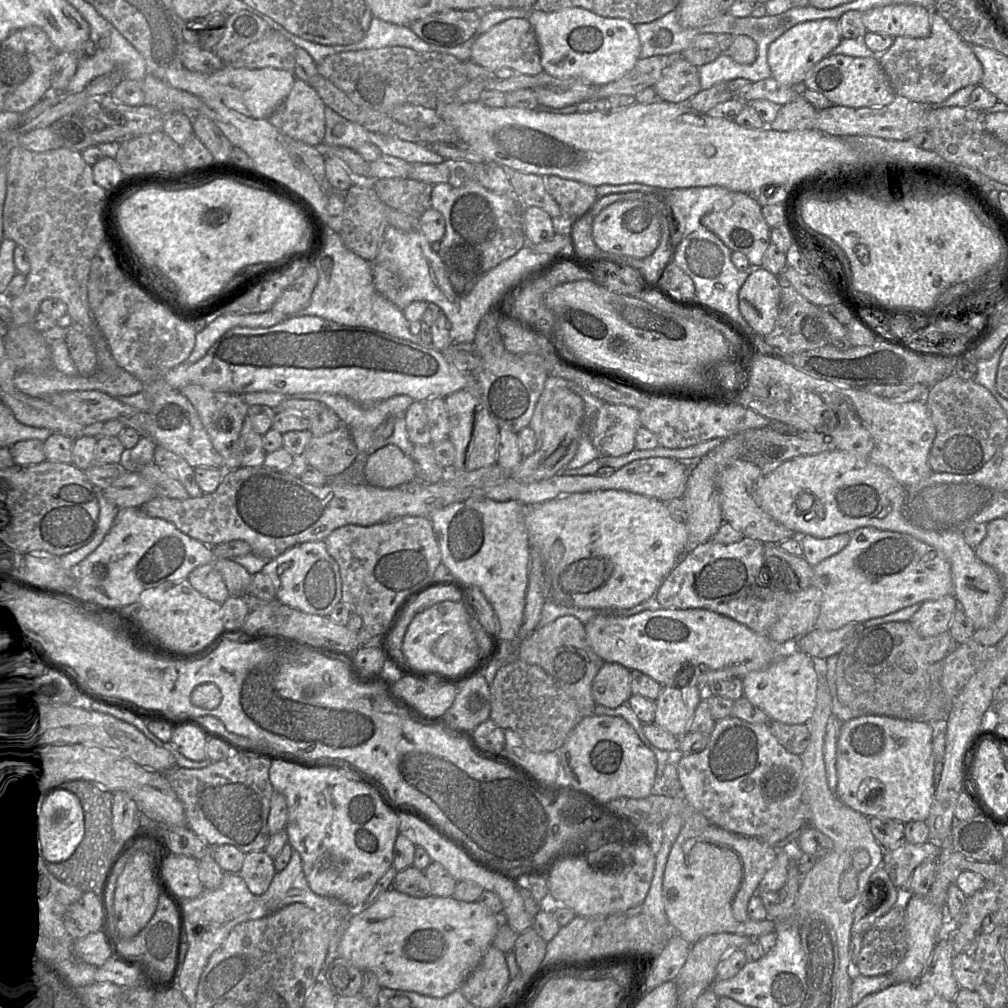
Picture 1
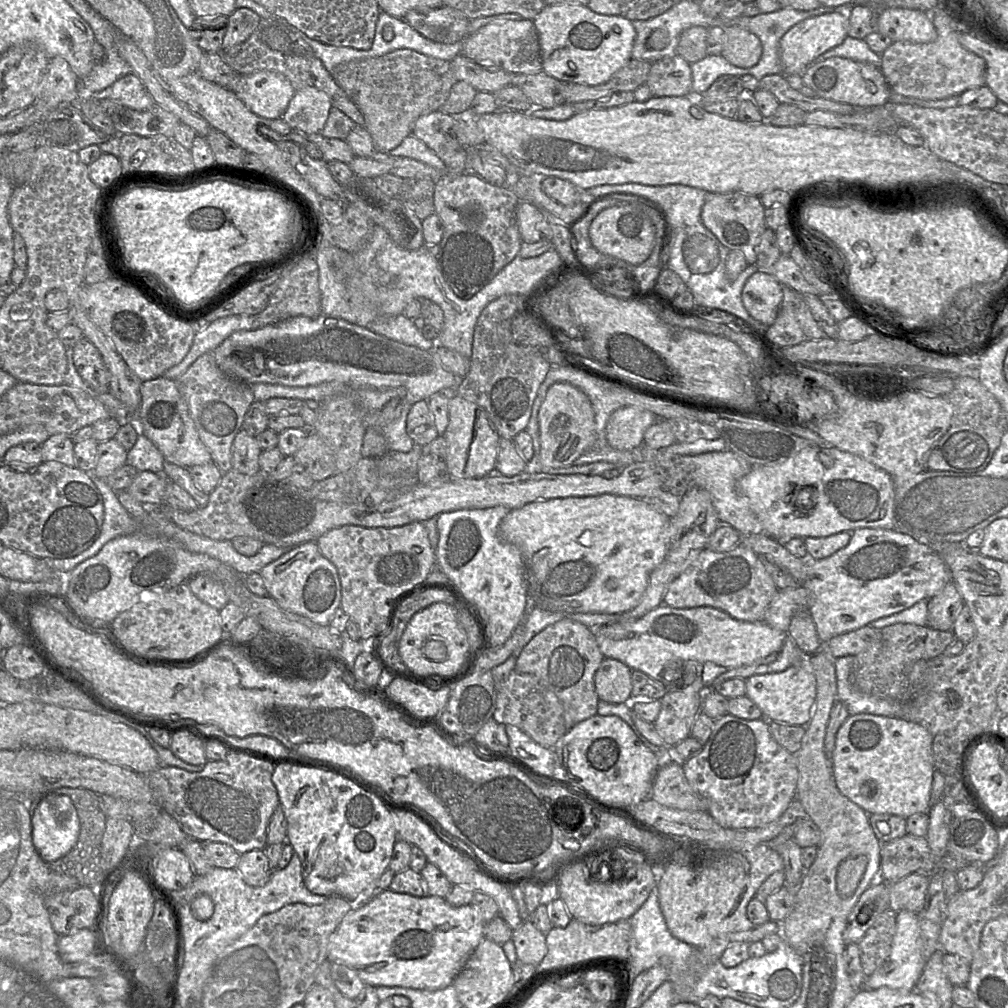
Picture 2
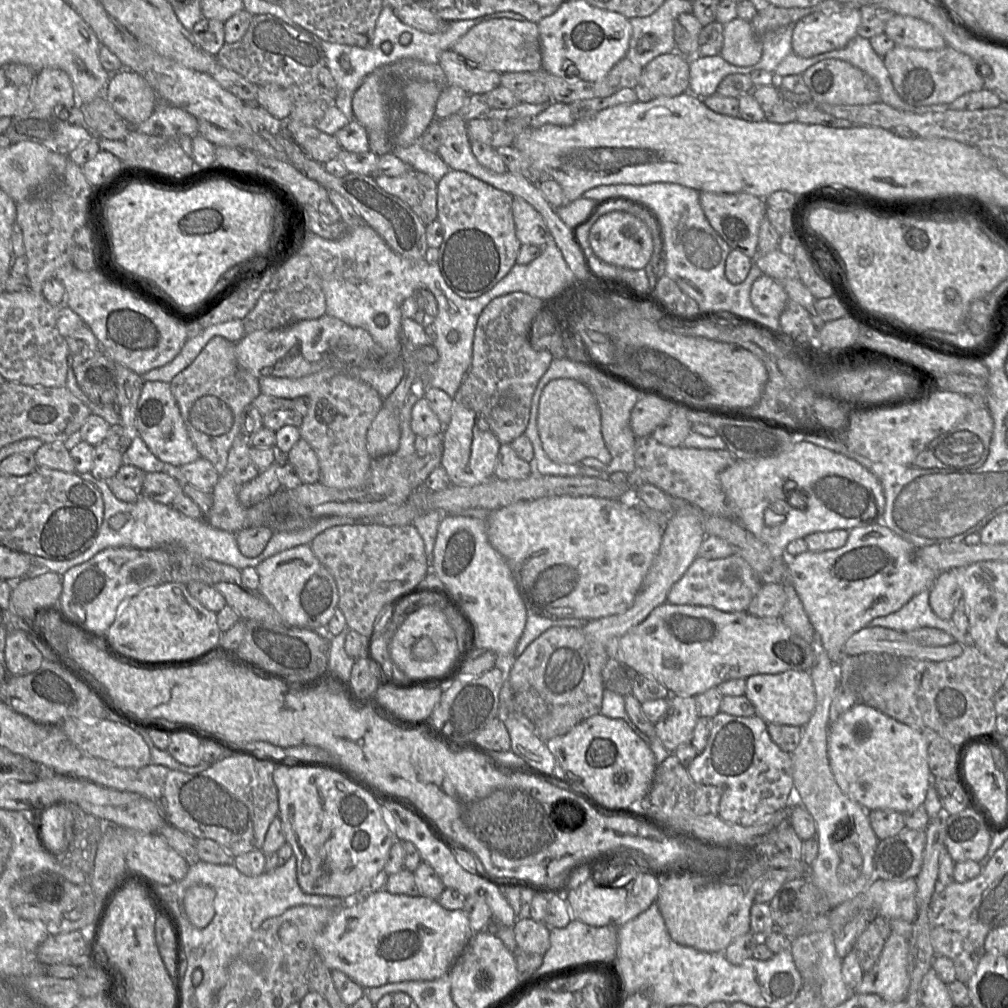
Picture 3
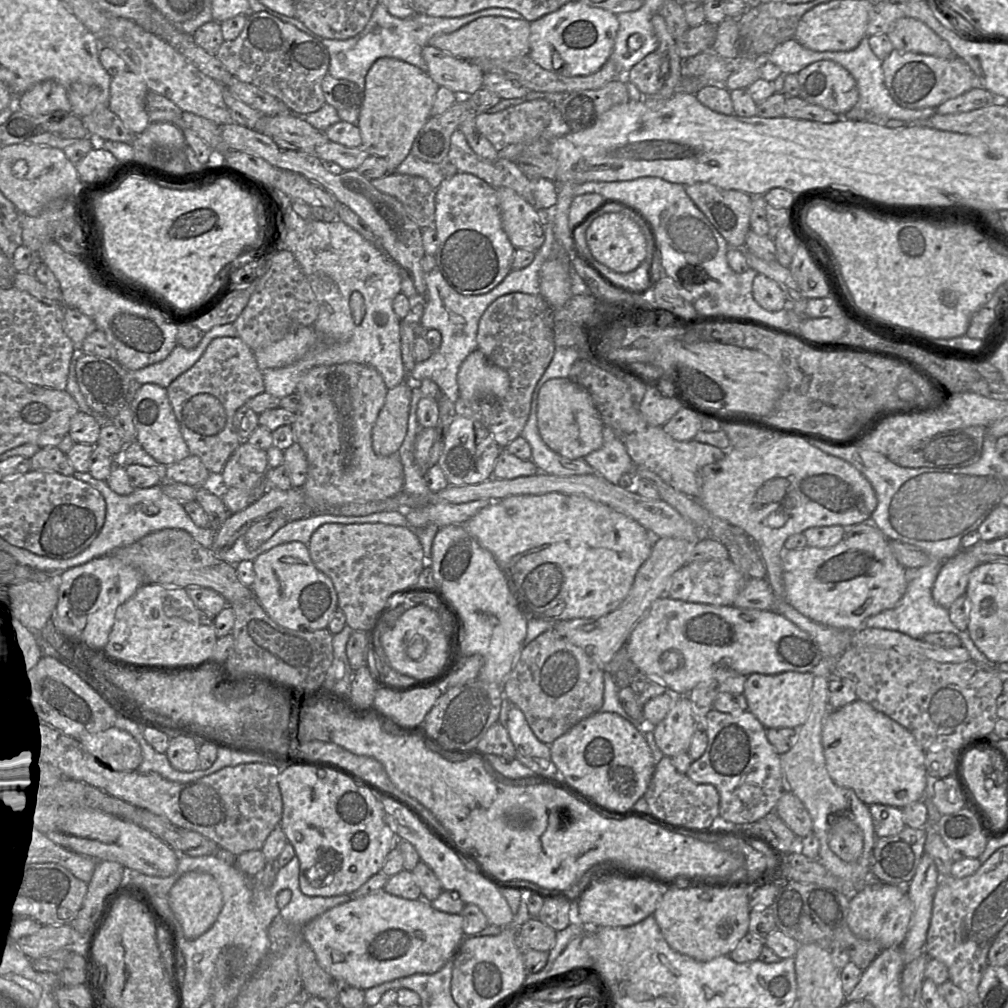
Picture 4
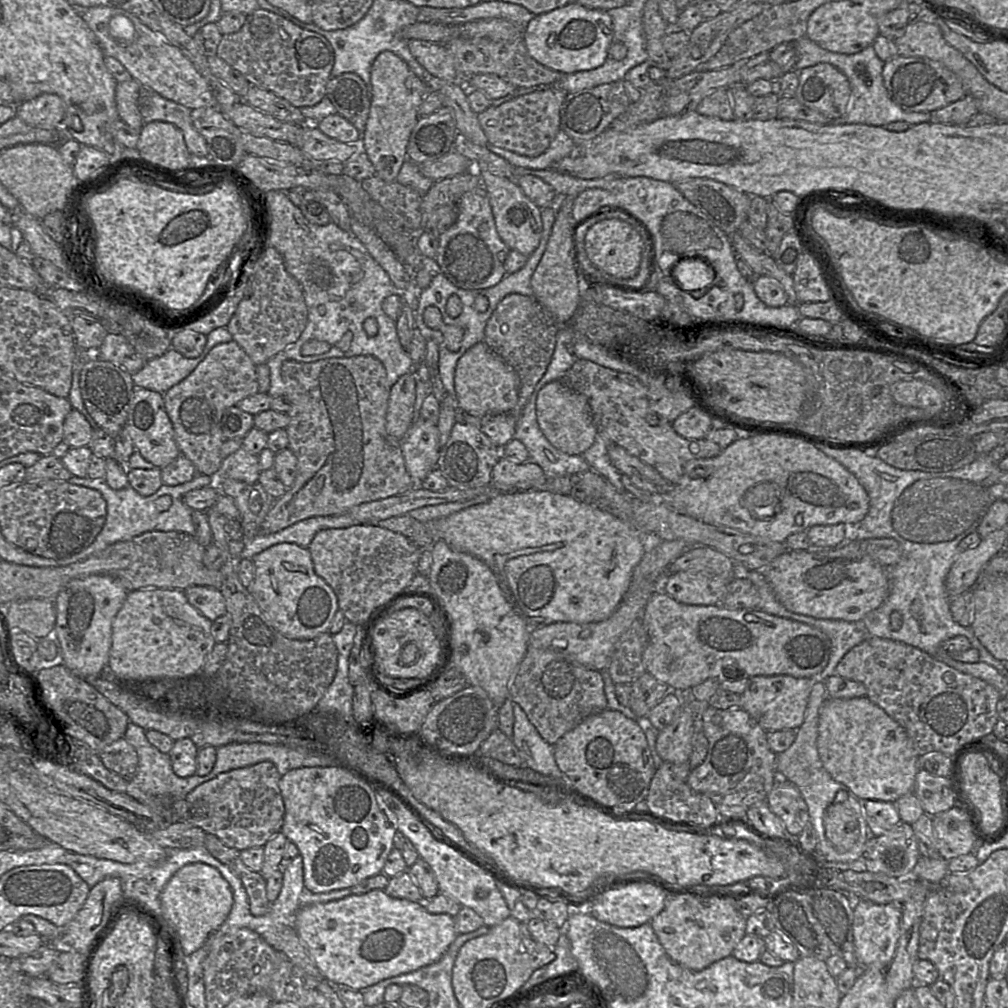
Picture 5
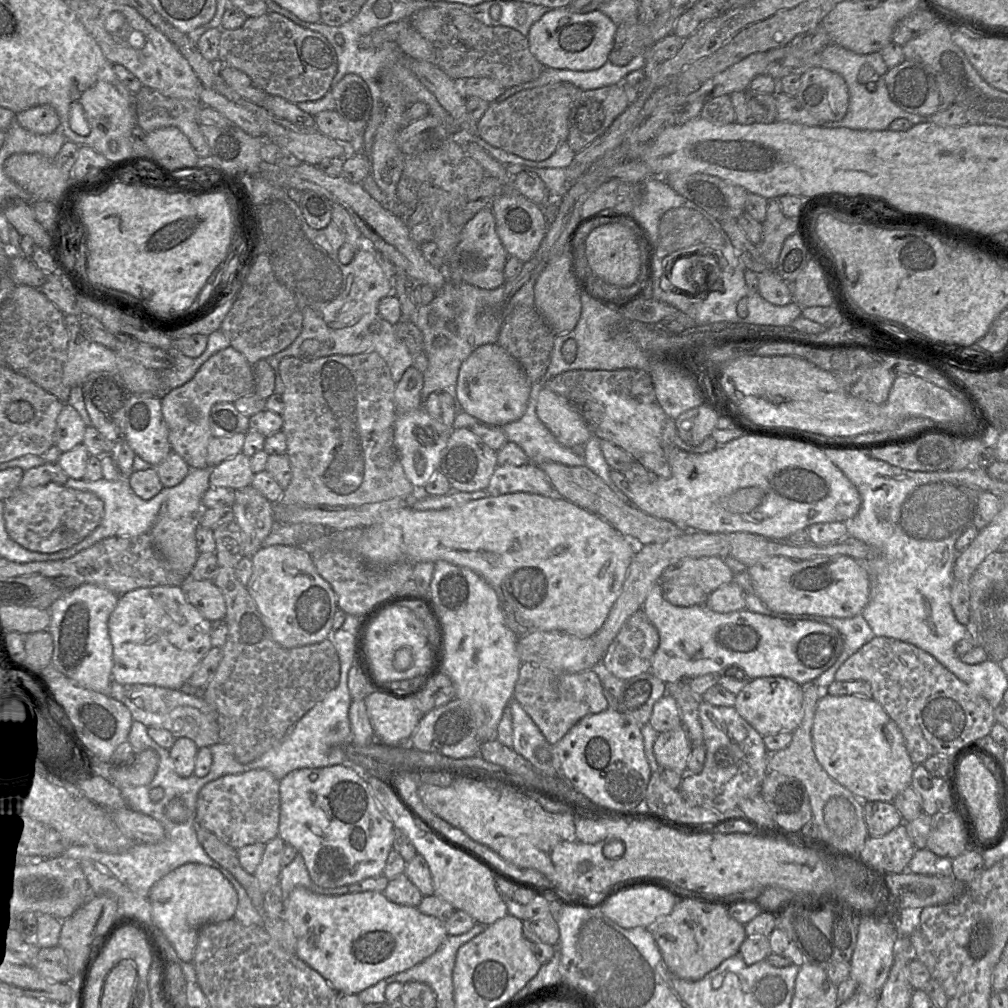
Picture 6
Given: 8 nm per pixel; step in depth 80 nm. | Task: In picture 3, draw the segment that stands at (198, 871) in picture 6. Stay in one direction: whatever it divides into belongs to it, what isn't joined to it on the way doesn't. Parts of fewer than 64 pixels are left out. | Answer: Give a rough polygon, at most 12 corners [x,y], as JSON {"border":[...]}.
{"border":[[193,885],[184,893],[189,922],[206,927],[215,915],[215,891]]}

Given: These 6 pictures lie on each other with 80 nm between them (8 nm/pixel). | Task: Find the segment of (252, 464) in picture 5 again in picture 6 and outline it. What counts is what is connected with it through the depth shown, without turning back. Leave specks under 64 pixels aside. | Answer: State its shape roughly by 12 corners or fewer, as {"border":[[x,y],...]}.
{"border":[[240,452],[212,467],[210,487],[251,485],[250,457]]}

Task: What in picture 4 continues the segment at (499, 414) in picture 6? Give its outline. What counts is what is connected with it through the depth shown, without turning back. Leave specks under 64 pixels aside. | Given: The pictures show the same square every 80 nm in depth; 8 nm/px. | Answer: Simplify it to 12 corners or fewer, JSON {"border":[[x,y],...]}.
{"border":[[478,348],[461,364],[464,400],[501,400],[507,372]]}

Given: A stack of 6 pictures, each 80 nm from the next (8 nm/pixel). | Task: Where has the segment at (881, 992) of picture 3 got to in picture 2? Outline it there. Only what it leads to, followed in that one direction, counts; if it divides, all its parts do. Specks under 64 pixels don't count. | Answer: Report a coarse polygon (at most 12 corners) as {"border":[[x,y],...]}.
{"border":[[902,910],[887,962],[861,989],[913,991],[927,961],[918,915]]}

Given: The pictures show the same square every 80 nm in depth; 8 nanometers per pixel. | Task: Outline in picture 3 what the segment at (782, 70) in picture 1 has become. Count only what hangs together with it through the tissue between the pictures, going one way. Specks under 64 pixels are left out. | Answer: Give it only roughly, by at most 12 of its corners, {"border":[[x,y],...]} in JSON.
{"border":[[860,6],[796,22],[792,52],[808,58],[857,35]]}

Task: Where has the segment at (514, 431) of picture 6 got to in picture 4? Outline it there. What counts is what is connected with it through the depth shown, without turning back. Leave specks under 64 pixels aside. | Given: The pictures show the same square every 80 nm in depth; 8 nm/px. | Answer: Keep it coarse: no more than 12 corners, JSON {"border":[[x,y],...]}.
{"border":[[530,407],[521,432],[539,472],[554,476],[594,474],[584,458],[569,459],[551,450]]}

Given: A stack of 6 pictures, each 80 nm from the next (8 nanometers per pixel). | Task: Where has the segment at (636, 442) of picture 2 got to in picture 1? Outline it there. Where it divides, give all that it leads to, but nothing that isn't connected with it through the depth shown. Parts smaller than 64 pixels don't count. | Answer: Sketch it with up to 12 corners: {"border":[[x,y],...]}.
{"border":[[604,403],[592,444],[602,456],[635,449],[639,410]]}

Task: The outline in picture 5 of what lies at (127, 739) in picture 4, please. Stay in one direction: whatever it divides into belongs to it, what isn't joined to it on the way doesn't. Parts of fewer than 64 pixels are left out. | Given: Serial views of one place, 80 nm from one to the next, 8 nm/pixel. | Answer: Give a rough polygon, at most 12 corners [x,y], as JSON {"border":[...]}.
{"border":[[124,737],[98,756],[106,768],[127,778],[139,762]]}

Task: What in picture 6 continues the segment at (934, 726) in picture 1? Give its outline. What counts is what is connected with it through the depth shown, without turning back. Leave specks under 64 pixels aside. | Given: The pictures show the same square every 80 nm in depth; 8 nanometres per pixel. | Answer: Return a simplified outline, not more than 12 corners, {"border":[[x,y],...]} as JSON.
{"border":[[823,692],[812,741],[857,798],[892,802],[916,765],[872,698]]}

